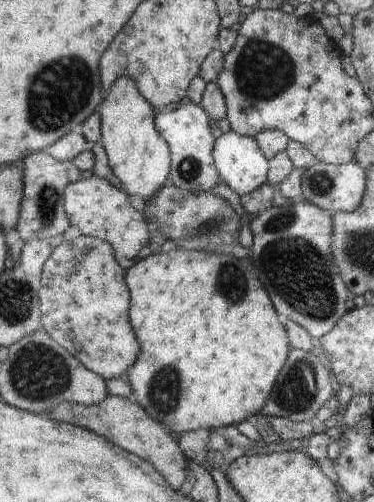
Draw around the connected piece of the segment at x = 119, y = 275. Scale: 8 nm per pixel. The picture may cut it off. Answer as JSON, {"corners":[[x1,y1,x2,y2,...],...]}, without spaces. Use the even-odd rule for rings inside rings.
{"corners":[[78,235,63,241,53,248,52,256,46,261,42,277,42,324,43,328,60,344,81,360,90,370,105,380,124,378,140,356,140,342,134,334,130,318,130,289,126,284,125,271,116,262,115,250,106,240]]}

